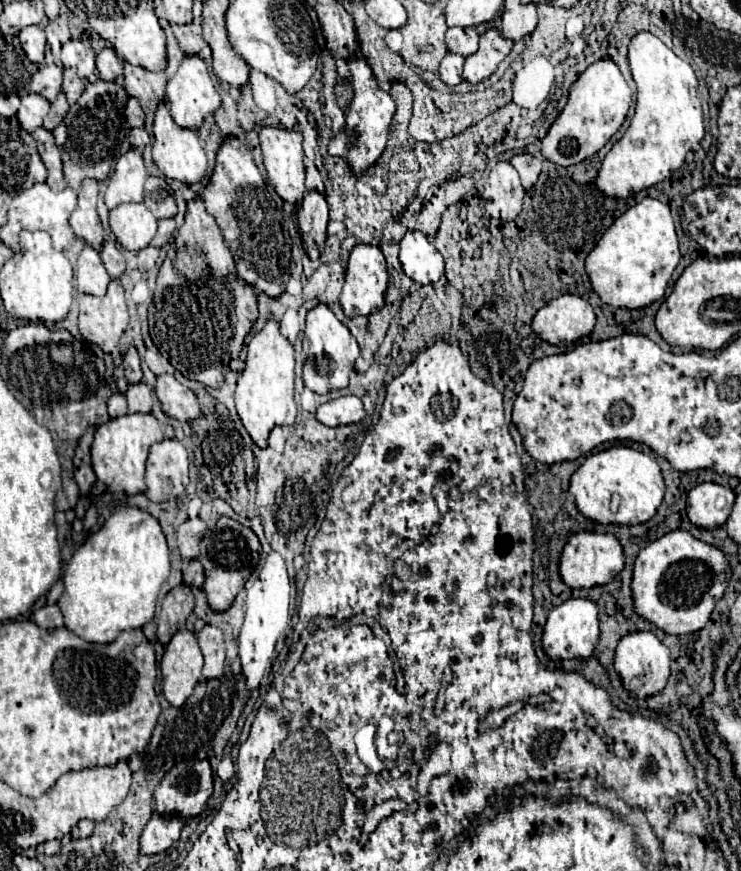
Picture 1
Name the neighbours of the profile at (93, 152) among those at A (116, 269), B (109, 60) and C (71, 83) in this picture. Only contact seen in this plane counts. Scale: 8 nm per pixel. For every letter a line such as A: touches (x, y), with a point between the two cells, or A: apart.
A: apart
B: touches (106, 80)
C: touches (80, 95)

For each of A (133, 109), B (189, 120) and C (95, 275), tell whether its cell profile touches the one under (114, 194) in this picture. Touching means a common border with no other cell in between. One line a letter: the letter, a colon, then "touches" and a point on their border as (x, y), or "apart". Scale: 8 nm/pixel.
A: apart
B: apart
C: apart

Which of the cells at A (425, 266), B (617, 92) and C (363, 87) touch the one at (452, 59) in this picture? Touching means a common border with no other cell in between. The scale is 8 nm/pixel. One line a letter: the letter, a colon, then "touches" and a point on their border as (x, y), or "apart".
A: apart
B: apart
C: apart

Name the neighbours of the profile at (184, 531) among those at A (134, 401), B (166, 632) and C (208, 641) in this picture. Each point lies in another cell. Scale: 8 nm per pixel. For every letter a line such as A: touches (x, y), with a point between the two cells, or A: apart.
A: apart
B: apart
C: apart

